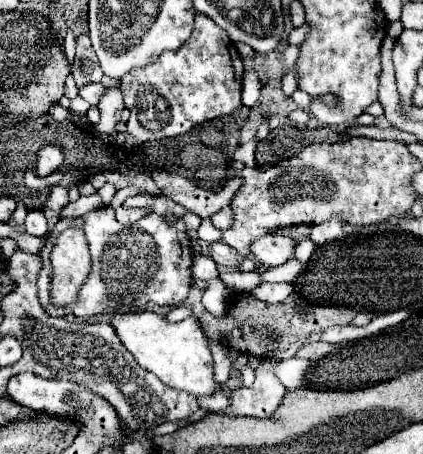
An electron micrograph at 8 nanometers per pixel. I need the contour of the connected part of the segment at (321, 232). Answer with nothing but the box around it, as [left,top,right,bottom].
[310,219,344,245]

